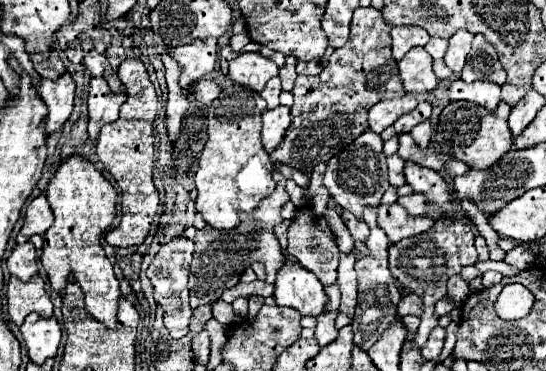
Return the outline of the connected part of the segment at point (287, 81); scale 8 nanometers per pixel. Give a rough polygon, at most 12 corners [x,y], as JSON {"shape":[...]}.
{"shape":[[286,56],[280,68],[282,90],[292,90],[296,80],[296,58]]}

